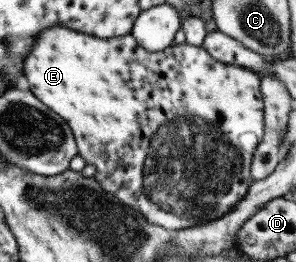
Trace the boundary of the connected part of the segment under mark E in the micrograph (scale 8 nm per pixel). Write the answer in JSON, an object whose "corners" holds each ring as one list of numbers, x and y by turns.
{"corners":[[52,26,46,29,43,29,41,32,38,32,36,36,36,41,34,41,34,47,30,51,28,58,24,60,23,63,23,75,28,80,28,85,30,85,29,90,44,104,47,105,52,111,55,111,62,119,66,120,66,123,71,127,72,133,75,137,75,142,77,143,77,148,79,155,82,156,82,159,86,161,87,164,94,165,97,172,95,178,98,183,102,185,102,189,106,193,114,194,120,201,123,201,126,205,134,206,137,209,137,212,143,217,146,218,150,223,156,225,162,225,164,229,186,229,193,225,203,224,207,221,214,221,219,217,222,217,225,213,228,213,230,210,234,209,234,206,242,201,242,198,248,193,250,185,253,183,251,176,251,159,253,153,256,151,258,142,263,137,265,121,263,120,263,95,261,94,261,76,256,72,249,70,248,68,242,66,236,66,232,64,225,64,220,61,216,61,214,58,206,52,202,47,196,47,189,44,173,44,171,47,164,49,163,51,158,51,156,53,150,53,146,49,142,49,138,43,136,43,134,36,130,33,125,36,120,37,110,37,110,39,100,39,100,37,94,37,88,35,87,33,80,33,74,31,73,29,68,29,66,26]]}

